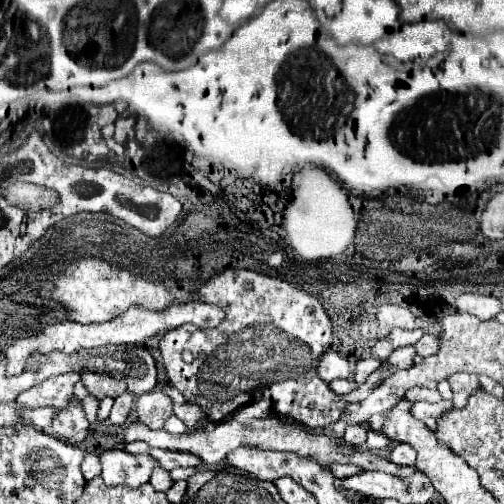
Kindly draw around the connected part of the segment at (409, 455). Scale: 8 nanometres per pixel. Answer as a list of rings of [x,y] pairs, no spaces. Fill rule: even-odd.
[[[397,444],[391,450],[389,460],[395,462],[395,464],[401,464],[401,466],[413,466],[415,464],[415,450],[409,448],[407,444]]]

